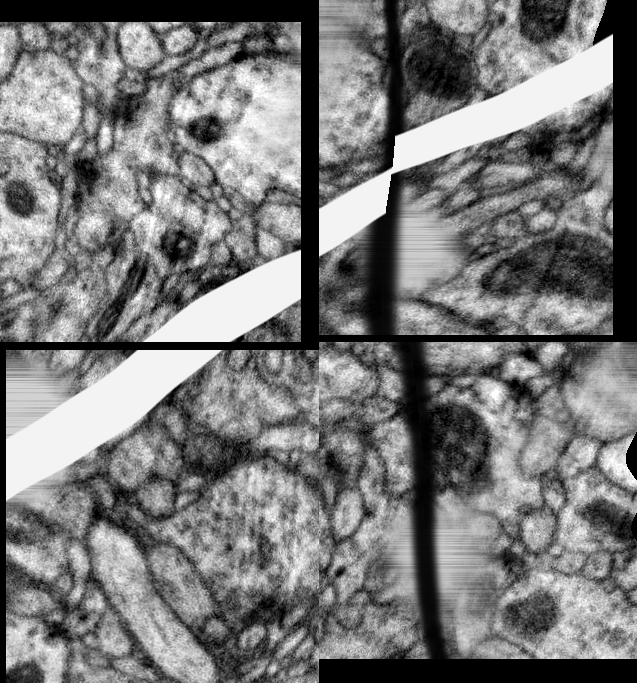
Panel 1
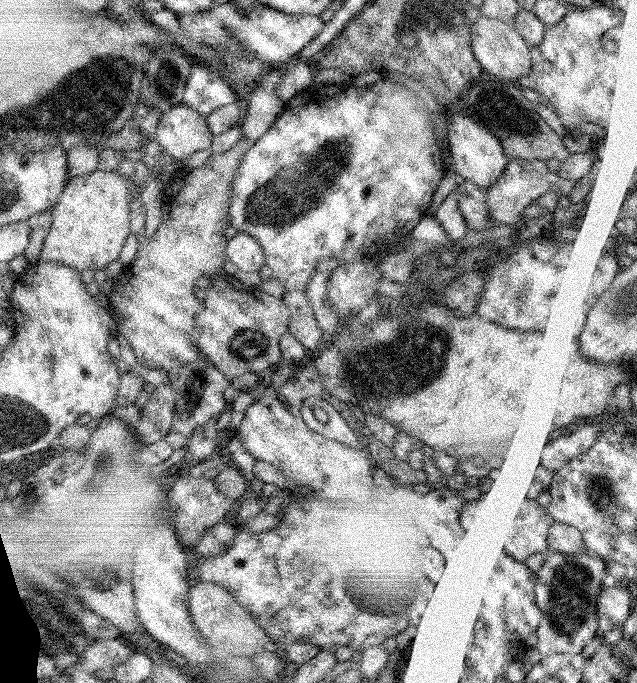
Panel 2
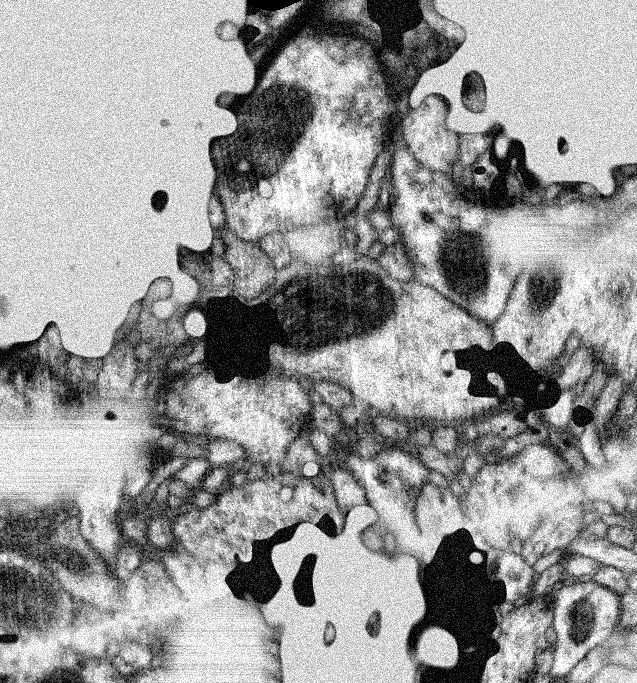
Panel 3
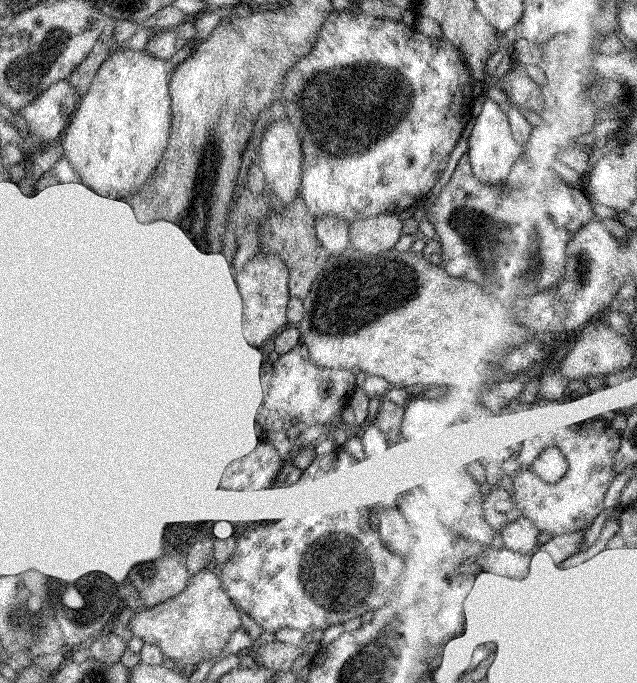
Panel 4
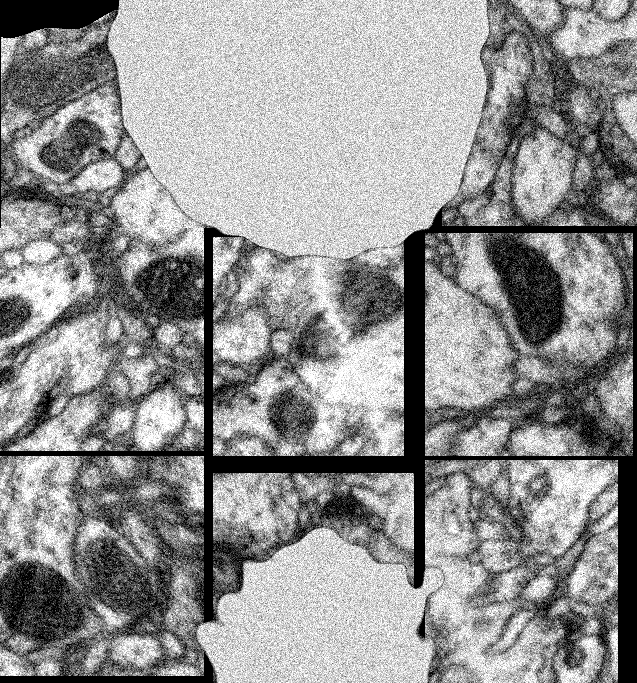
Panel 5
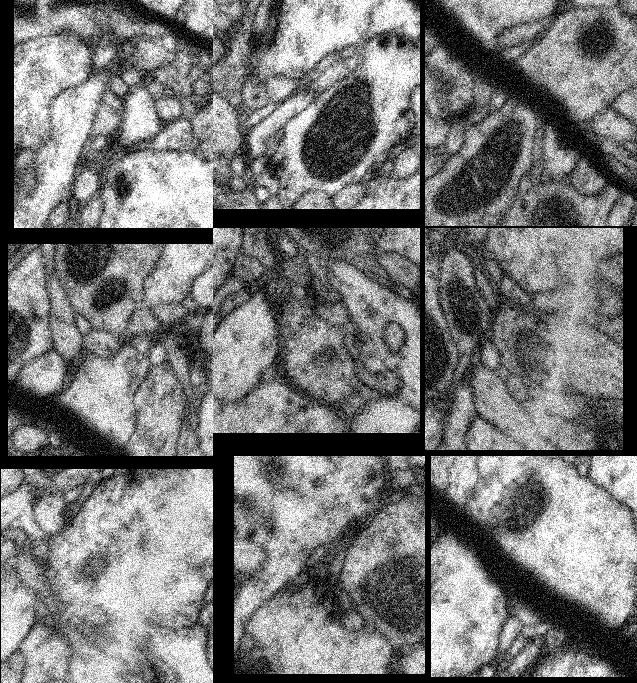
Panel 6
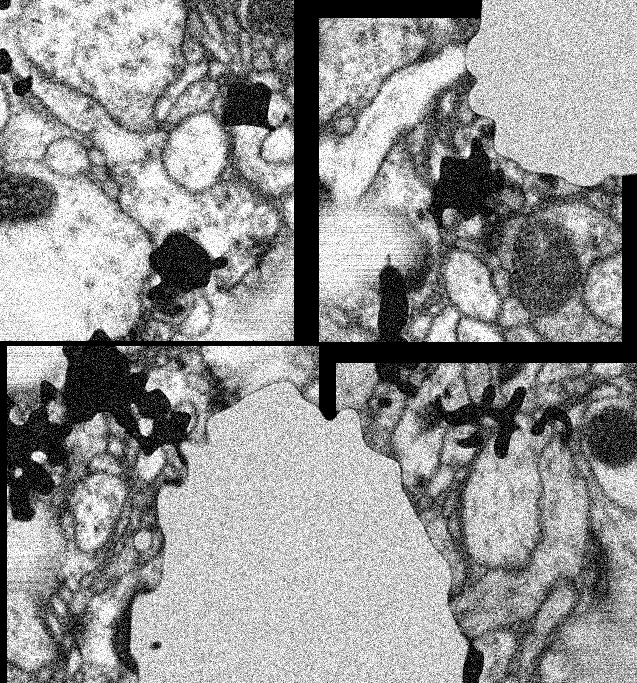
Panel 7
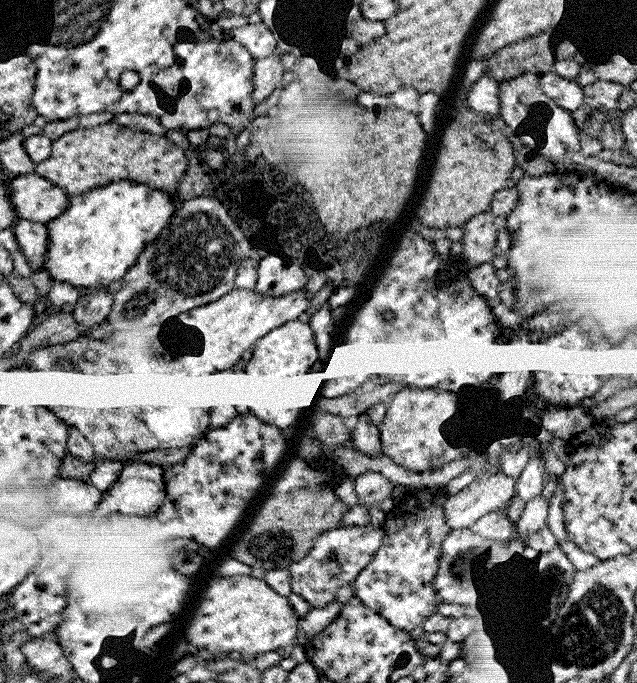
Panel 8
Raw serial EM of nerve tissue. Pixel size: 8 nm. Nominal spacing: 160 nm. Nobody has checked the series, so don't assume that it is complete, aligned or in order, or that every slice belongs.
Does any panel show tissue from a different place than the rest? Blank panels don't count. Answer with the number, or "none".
8

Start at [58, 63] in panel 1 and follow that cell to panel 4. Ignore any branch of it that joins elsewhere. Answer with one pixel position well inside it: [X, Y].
[125, 121]

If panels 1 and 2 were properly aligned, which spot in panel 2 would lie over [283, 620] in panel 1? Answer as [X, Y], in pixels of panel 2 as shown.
[348, 631]

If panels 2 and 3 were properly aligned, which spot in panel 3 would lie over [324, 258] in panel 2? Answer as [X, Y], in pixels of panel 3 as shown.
[280, 220]

